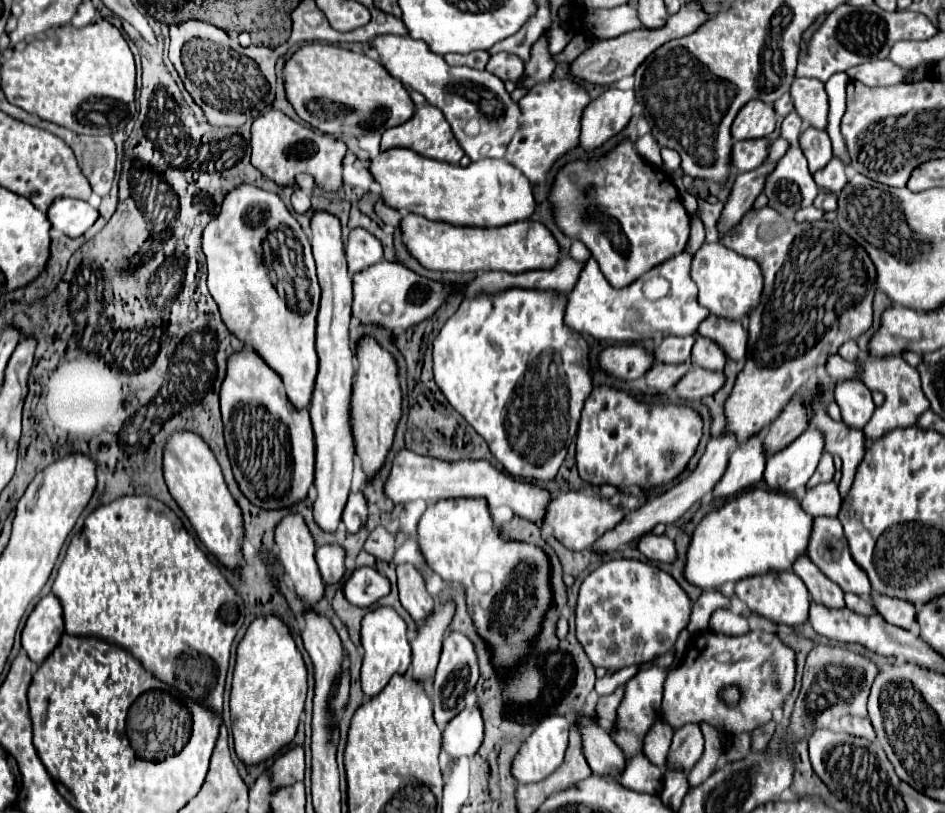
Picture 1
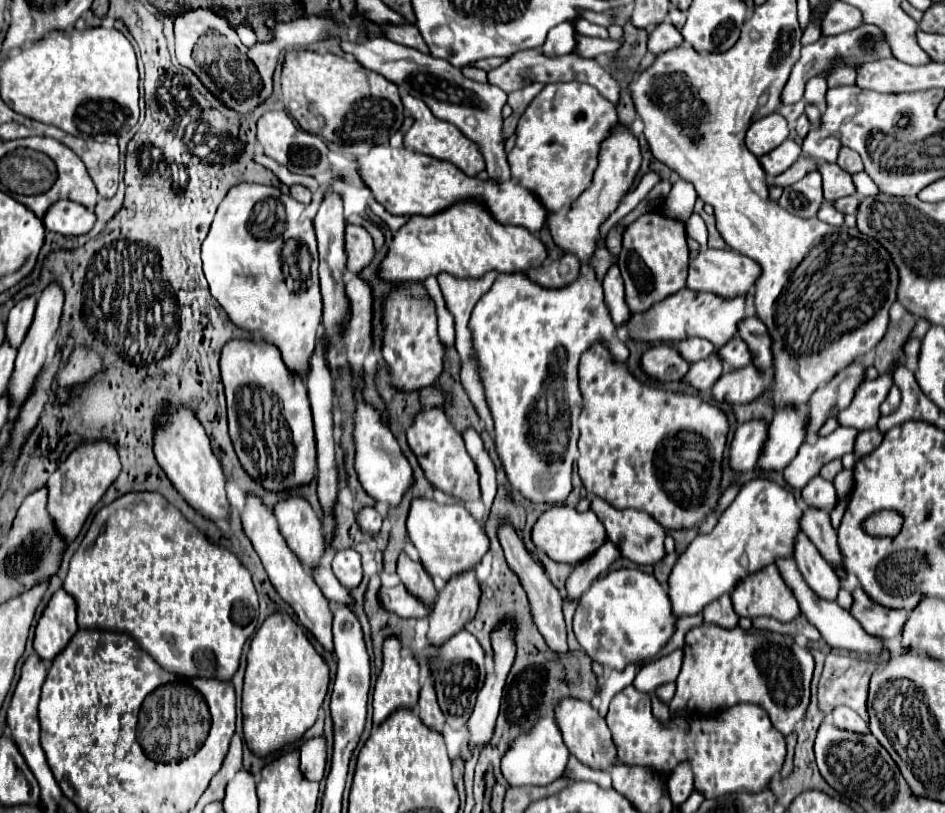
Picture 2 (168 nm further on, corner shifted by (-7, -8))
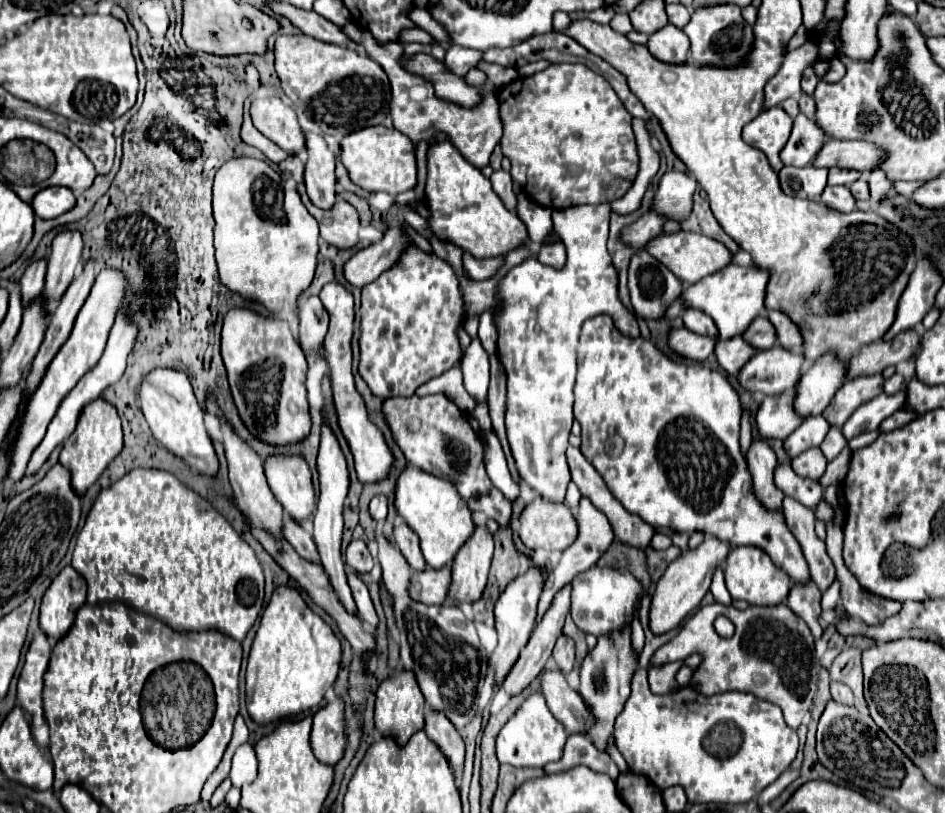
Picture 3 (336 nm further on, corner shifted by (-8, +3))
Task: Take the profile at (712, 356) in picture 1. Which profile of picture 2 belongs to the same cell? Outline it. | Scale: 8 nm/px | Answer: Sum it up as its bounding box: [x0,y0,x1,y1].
[721,337,753,367]

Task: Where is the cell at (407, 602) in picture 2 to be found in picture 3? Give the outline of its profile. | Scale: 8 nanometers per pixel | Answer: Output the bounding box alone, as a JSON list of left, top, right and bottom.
[408,566,450,606]

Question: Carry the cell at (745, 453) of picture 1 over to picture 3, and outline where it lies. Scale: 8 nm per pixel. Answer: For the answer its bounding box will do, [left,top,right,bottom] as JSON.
[794,354,846,418]

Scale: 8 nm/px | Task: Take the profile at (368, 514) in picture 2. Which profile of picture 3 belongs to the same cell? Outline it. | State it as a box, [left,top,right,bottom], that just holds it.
[370,495,388,520]

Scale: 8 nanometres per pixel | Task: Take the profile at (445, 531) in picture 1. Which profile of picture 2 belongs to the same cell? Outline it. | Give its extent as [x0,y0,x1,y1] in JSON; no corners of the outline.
[407,497,489,581]

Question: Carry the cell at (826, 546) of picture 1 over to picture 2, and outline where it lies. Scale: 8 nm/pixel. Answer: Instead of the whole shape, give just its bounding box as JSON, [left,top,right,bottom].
[799,507,843,565]

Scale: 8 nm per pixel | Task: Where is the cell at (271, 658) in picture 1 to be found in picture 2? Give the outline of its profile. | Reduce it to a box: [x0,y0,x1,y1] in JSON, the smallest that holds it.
[243,613,329,755]

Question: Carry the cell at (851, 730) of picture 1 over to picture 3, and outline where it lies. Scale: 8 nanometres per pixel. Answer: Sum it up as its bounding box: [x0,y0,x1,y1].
[830,682,854,706]

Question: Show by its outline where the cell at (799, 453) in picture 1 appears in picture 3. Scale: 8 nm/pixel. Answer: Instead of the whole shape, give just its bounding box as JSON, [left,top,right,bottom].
[840,390,904,440]

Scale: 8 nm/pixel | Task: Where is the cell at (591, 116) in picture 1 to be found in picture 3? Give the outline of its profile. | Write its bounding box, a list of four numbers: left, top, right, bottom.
[492,202,640,502]

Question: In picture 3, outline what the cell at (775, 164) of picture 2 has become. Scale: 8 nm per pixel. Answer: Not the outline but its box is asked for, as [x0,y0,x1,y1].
[780,114,826,166]

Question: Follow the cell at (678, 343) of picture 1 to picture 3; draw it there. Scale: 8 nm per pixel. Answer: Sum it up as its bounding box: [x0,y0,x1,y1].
[684,310,718,338]

